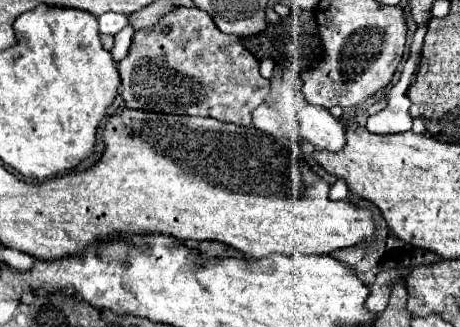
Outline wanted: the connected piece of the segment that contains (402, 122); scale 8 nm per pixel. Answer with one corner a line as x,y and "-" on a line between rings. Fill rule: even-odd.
420,53
408,58
397,85
393,85
393,89
387,93
389,97
387,107
367,119
367,125
365,125
367,131
379,133
379,135
411,131
411,125
413,125
413,119
409,115
411,103
407,99
406,92
416,71
419,57

